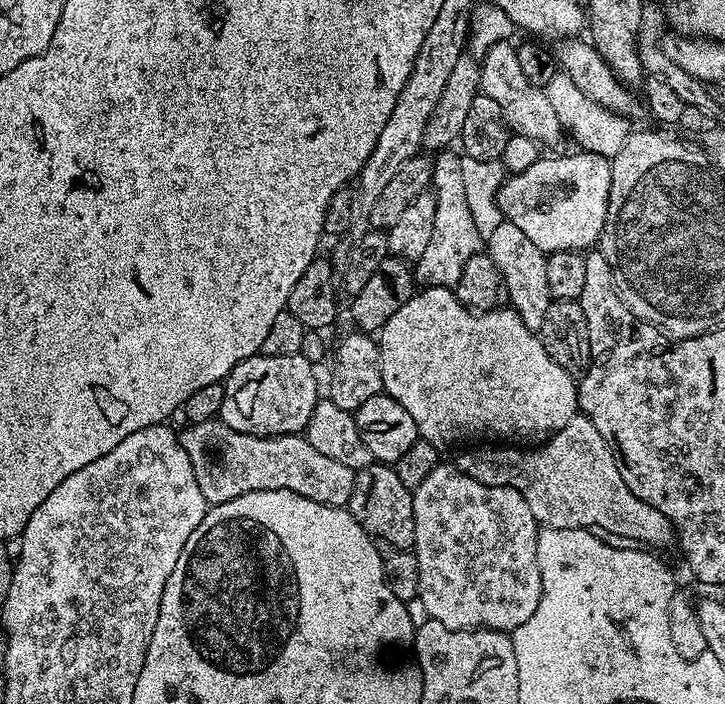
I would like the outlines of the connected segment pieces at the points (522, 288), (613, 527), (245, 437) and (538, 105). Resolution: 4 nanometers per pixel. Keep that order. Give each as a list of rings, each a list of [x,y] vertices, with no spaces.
[[[501,219],[499,223],[493,226],[489,236],[487,233],[487,254],[494,258],[494,266],[498,266],[502,274],[503,291],[512,311],[519,314],[531,332],[539,333],[542,321],[546,318],[546,310],[550,310],[553,301],[550,285],[546,282],[547,255],[538,246],[534,246],[534,242],[530,242],[530,238],[526,238],[526,234],[514,226],[514,222]]]
[[[577,414],[575,416],[572,416],[570,422],[568,422],[566,426],[560,428],[559,431],[557,431],[556,433],[553,433],[551,437],[549,437],[544,443],[546,443],[544,446],[540,446],[532,451],[522,450],[520,449],[520,446],[512,446],[516,448],[504,448],[502,446],[482,446],[480,448],[468,450],[462,453],[459,458],[455,459],[454,463],[460,472],[466,473],[468,477],[472,477],[476,481],[482,482],[484,485],[502,485],[505,488],[512,488],[518,490],[518,492],[522,494],[523,500],[526,501],[528,506],[530,506],[531,514],[534,516],[536,522],[541,527],[548,527],[554,529],[591,529],[592,527],[594,527],[599,531],[604,530],[610,534],[614,534],[616,536],[628,539],[625,541],[641,544],[644,546],[652,546],[648,544],[660,546],[662,544],[668,543],[669,541],[673,541],[673,538],[675,537],[675,532],[672,529],[672,523],[670,523],[669,520],[664,515],[662,515],[660,511],[654,510],[654,508],[650,507],[648,503],[642,502],[641,499],[638,499],[637,496],[629,490],[624,481],[622,481],[622,476],[618,471],[617,462],[613,456],[612,448],[609,446],[606,440],[602,438],[602,434],[600,434],[598,430],[595,429],[594,424],[590,422],[588,416],[585,416],[583,414]]]
[[[219,418],[188,424],[185,429],[179,433],[180,444],[190,458],[190,466],[194,466],[198,488],[209,506],[255,492],[293,492],[328,508],[344,508],[356,488],[357,469],[318,454],[303,435],[242,434],[230,430]]]
[[[503,40],[490,46],[488,51],[483,53],[479,91],[485,96],[494,98],[494,102],[498,102],[498,106],[502,106],[504,123],[515,135],[533,140],[537,146],[556,144],[562,134],[558,114],[550,104],[545,89],[534,86],[530,82],[530,78],[526,78],[526,74],[522,74],[522,66],[518,64],[516,49],[515,43]]]

